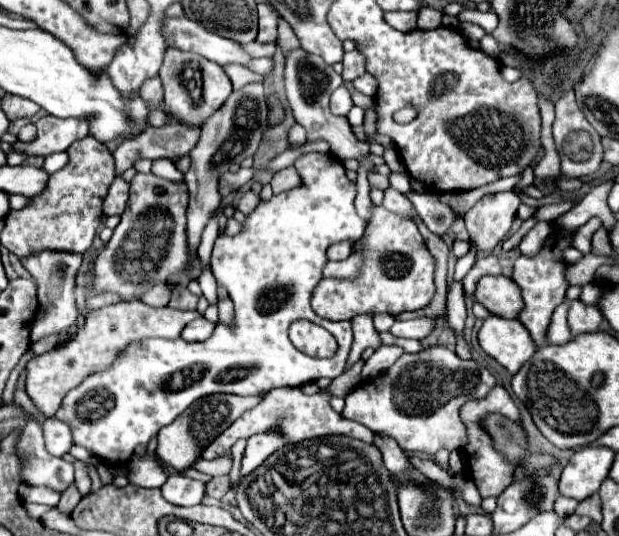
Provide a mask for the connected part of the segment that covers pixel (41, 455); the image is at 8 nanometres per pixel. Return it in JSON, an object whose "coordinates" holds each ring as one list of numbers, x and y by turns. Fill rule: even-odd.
{"coordinates":[[29,420,29,424,23,428,23,432,19,434,17,440,17,448,19,458,23,460,21,466,21,482,27,486,45,486,51,488,55,492,65,492,71,484,73,484,73,466,61,458,55,458,47,452,45,442,43,442,43,434,41,434,41,424,37,424,35,420]]}

